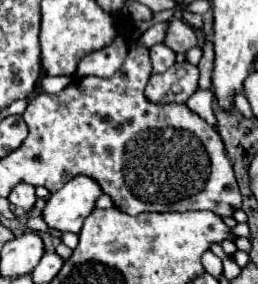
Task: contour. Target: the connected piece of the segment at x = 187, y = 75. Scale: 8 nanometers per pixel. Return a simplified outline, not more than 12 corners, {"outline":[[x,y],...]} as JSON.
{"outline":[[175,62],[153,74],[145,96],[151,102],[187,102],[199,70]]}

